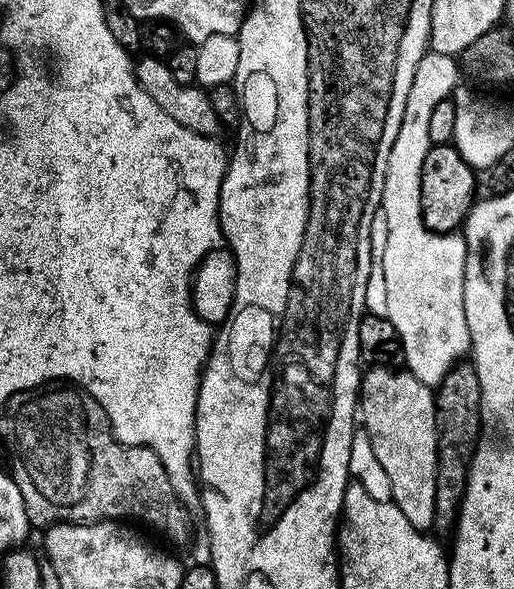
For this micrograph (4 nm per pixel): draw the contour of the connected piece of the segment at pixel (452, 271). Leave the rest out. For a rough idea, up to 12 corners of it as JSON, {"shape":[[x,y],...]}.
{"shape":[[450,54],[413,72],[385,164],[387,319],[435,388],[468,357],[462,233],[421,216],[429,120]]}

